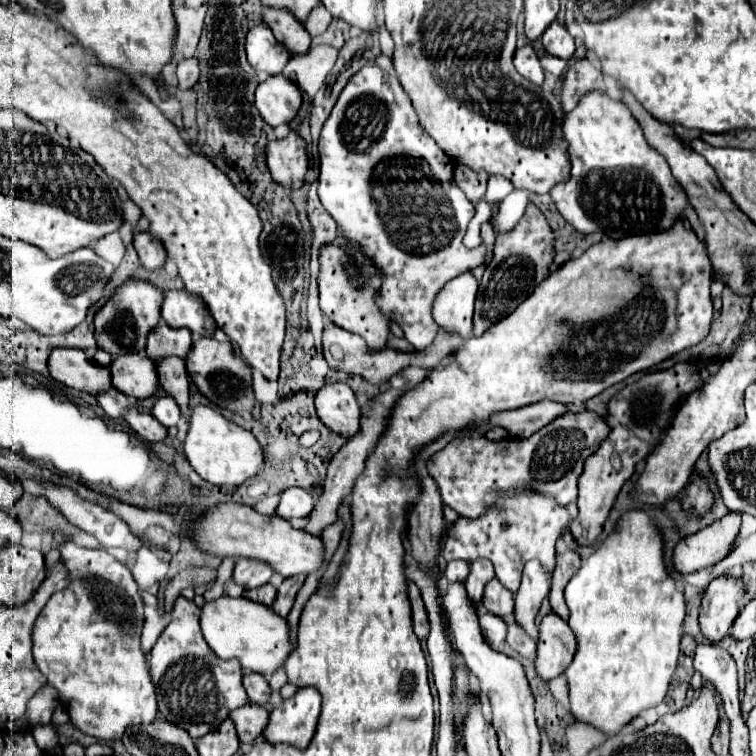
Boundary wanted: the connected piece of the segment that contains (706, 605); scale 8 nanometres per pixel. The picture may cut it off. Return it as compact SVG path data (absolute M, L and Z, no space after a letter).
M717 577L709 583L699 611L701 633L711 641L719 643L733 625L739 607L737 601L745 595L745 585L731 577Z

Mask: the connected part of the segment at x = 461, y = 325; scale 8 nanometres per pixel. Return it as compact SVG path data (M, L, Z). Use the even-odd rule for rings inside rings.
M465 271L447 281L433 301L433 319L437 325L445 327L447 331L455 331L465 339L471 337L475 295L477 279L471 271Z

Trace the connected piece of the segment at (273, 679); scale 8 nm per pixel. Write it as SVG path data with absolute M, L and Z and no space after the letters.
M277 669L273 675L267 677L267 681L269 681L269 685L271 685L273 691L279 691L287 683L287 673L283 669Z

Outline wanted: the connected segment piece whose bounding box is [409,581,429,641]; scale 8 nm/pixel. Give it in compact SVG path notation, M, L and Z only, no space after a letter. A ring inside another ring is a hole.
M409 581L409 599L411 599L411 607L413 607L413 627L415 627L415 635L419 639L427 639L429 635L429 619L427 619L427 611L425 611L425 603L421 599L421 591L419 587Z

